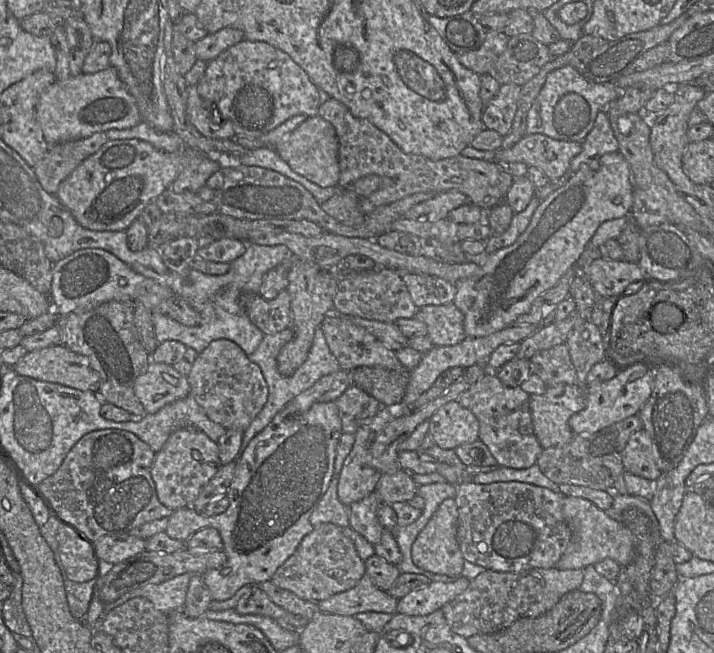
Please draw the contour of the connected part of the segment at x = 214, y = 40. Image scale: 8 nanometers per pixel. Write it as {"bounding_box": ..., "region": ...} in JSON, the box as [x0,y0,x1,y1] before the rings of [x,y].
{"bounding_box":[195,27,243,63],"region":[[[225,27],[215,33],[207,34],[195,44],[196,59],[208,63],[243,39],[243,31],[233,27]]]}

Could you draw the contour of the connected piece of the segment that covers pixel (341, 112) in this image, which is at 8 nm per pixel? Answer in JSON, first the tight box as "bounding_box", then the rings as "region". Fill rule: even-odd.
{"bounding_box":[318,97,514,211],"region":[[[330,97],[320,104],[318,116],[332,124],[336,131],[339,144],[339,187],[348,187],[368,175],[382,177],[383,188],[367,198],[375,207],[391,204],[415,193],[440,194],[456,190],[465,194],[470,203],[486,211],[505,202],[513,183],[514,178],[506,172],[505,167],[492,160],[466,158],[459,154],[449,159],[432,161],[421,156],[406,154],[385,133],[368,120],[353,116],[343,103],[334,98]]]}

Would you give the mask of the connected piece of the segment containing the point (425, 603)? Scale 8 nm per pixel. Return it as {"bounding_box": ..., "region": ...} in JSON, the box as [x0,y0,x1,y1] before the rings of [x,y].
{"bounding_box":[397,575,470,616],"region":[[[461,575],[450,582],[429,582],[398,600],[397,613],[410,616],[425,616],[461,595],[470,585],[470,580]]]}

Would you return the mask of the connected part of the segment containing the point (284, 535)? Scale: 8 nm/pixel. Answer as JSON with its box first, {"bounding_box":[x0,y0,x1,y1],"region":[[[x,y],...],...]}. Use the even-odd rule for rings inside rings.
{"bounding_box":[164,401,342,601],"region":[[[335,401],[315,403],[307,411],[300,414],[291,416],[278,416],[277,414],[268,426],[266,426],[260,433],[252,438],[252,440],[240,455],[239,459],[237,459],[235,476],[230,483],[230,487],[226,494],[228,497],[229,505],[225,512],[215,516],[206,517],[201,513],[184,507],[171,513],[171,515],[168,517],[167,526],[164,532],[172,539],[186,541],[198,530],[208,527],[215,528],[220,533],[223,542],[223,551],[227,556],[226,563],[220,568],[212,569],[202,575],[203,581],[209,589],[212,599],[219,601],[227,600],[231,598],[244,585],[260,584],[265,581],[271,581],[276,570],[282,564],[284,564],[292,554],[294,554],[302,540],[313,531],[314,527],[310,523],[309,518],[324,496],[333,478],[337,446],[342,433],[342,423]]]}

